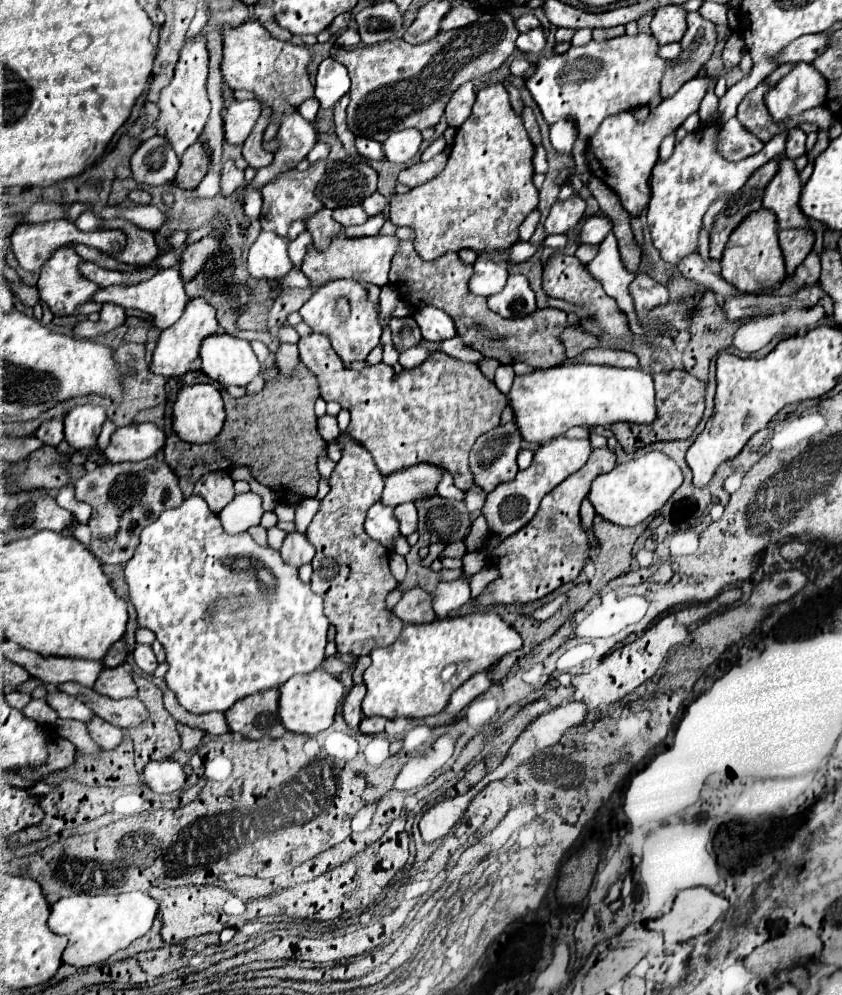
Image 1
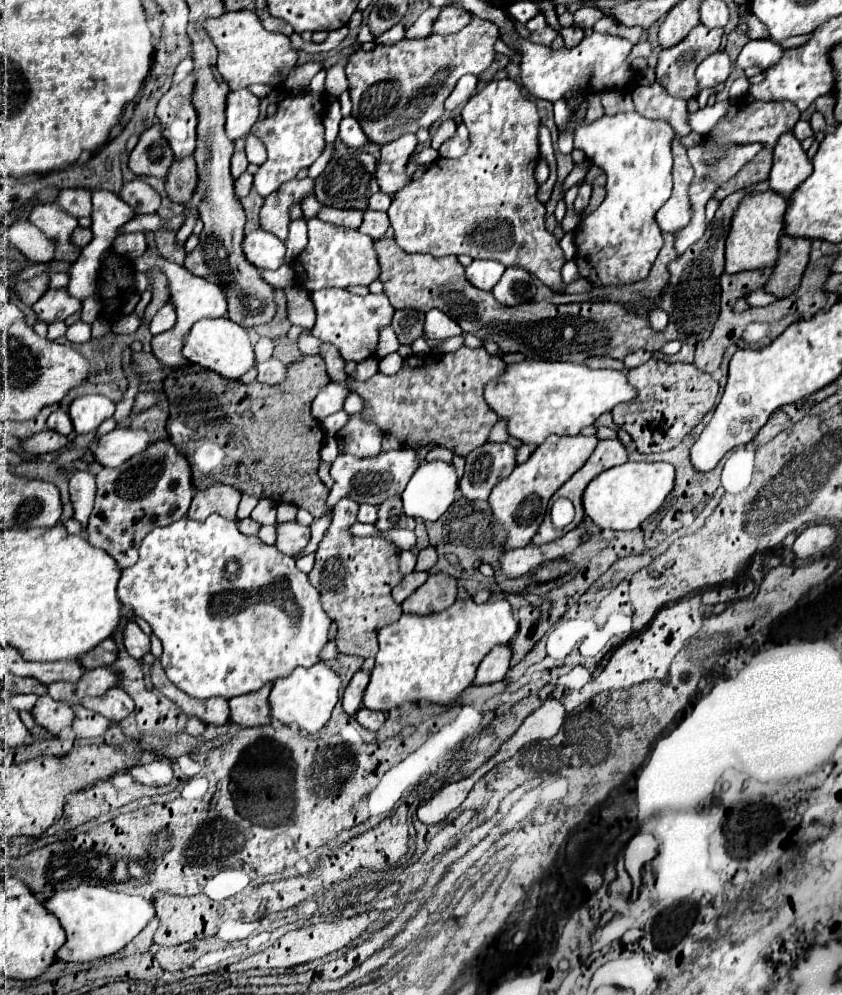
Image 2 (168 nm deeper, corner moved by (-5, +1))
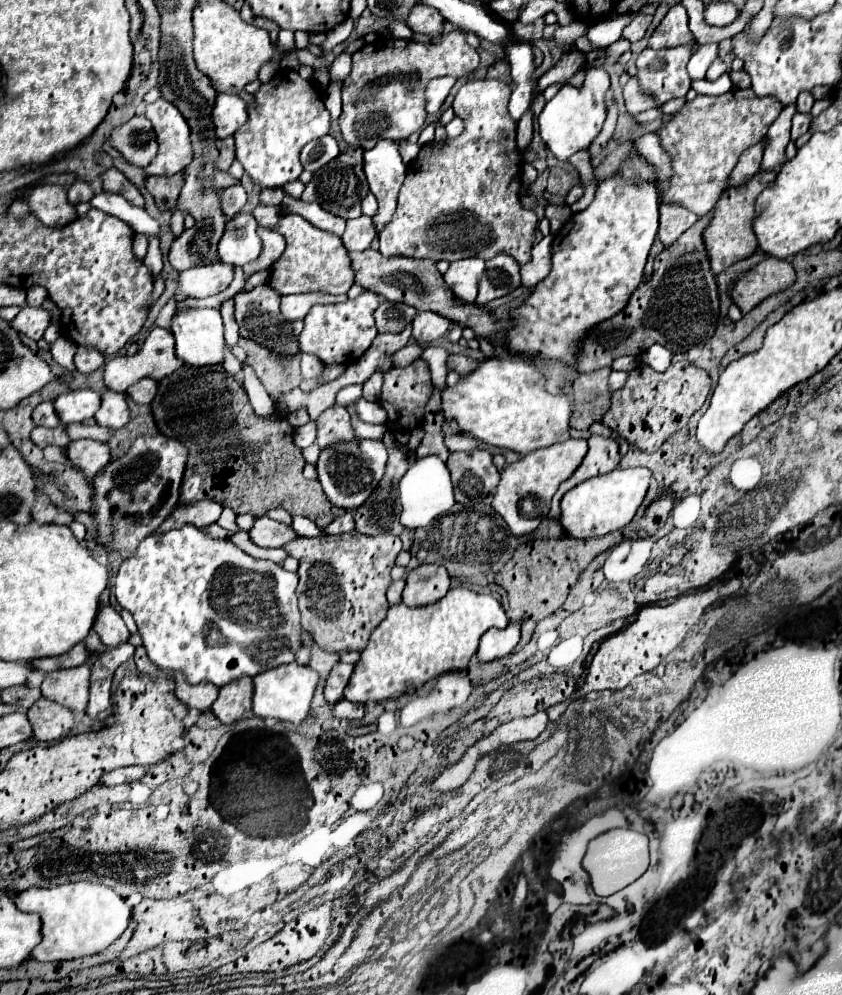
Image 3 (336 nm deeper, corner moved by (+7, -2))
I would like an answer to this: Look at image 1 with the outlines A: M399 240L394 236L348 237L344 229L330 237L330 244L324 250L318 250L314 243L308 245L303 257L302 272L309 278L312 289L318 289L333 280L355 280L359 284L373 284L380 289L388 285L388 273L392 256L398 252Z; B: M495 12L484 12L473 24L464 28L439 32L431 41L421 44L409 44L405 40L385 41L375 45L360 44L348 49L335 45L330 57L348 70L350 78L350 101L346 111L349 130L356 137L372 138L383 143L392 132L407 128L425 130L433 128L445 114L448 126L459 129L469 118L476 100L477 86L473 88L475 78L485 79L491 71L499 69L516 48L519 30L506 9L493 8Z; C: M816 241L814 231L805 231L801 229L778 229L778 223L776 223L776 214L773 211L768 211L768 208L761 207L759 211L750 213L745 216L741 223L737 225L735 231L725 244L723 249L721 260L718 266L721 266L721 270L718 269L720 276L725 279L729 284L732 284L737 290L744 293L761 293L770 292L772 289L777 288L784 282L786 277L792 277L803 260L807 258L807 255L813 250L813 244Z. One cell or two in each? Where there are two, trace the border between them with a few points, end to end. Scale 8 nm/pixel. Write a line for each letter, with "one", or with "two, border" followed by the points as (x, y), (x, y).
A: one
B: two, border (474, 82), (471, 80), (466, 81), (450, 96), (444, 113)
C: two, border (779, 230), (777, 232), (777, 240), (785, 272), (788, 276)

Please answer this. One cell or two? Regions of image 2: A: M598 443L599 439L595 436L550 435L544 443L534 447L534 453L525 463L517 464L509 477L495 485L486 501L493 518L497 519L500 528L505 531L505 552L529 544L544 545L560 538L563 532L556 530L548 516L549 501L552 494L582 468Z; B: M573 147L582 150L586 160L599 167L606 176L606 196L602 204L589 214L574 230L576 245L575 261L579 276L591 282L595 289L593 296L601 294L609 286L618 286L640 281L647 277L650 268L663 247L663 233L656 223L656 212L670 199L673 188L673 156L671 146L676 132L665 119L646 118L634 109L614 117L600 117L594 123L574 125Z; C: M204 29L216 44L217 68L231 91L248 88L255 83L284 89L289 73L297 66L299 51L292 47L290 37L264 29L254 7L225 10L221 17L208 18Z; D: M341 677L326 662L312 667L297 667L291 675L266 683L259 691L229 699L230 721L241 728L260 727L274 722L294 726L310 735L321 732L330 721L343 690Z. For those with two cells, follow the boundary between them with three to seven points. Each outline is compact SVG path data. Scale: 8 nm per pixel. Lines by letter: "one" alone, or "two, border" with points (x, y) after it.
A: two, border (547, 514), (531, 537), (531, 543)
B: one
C: one
D: two, border (273, 683), (268, 695), (268, 704), (274, 721)

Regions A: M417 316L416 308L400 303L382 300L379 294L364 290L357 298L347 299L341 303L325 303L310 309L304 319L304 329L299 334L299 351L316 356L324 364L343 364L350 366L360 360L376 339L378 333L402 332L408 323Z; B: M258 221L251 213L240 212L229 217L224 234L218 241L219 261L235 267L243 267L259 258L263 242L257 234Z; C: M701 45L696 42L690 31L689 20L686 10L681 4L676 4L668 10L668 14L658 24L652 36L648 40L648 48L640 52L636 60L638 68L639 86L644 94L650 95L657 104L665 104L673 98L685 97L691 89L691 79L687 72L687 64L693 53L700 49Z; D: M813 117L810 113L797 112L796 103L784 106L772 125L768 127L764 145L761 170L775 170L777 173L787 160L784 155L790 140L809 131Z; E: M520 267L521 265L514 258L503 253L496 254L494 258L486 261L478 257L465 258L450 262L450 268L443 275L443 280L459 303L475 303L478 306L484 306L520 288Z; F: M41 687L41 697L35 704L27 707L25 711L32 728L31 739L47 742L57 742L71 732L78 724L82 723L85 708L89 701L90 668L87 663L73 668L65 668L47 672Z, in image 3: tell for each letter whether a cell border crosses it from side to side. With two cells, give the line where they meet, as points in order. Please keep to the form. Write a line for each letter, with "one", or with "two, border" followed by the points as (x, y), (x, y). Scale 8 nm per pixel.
A: two, border (382, 300), (373, 311), (374, 323), (379, 332)
B: one
C: two, border (648, 47), (660, 49), (675, 45), (686, 45), (692, 53)
D: two, border (797, 112), (791, 118), (791, 139)
E: two, border (485, 261), (484, 269), (477, 283), (475, 302)
F: two, border (41, 697), (47, 697), (81, 716)

